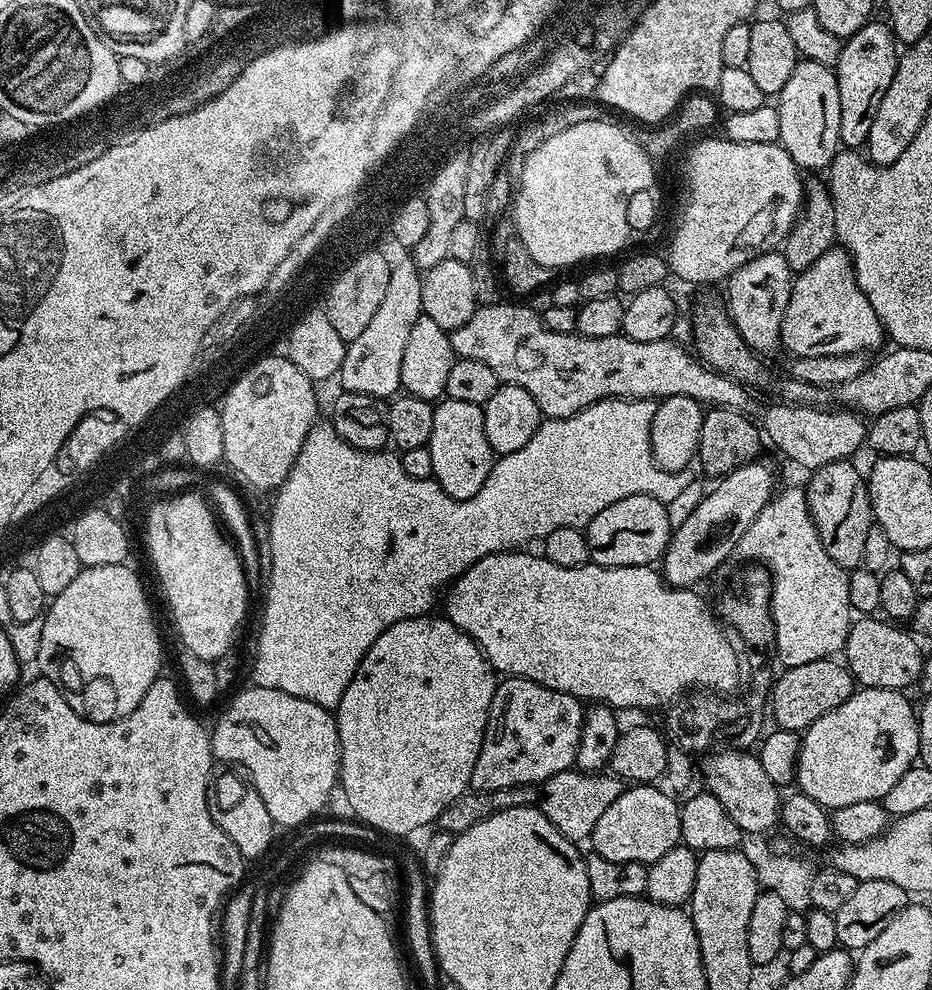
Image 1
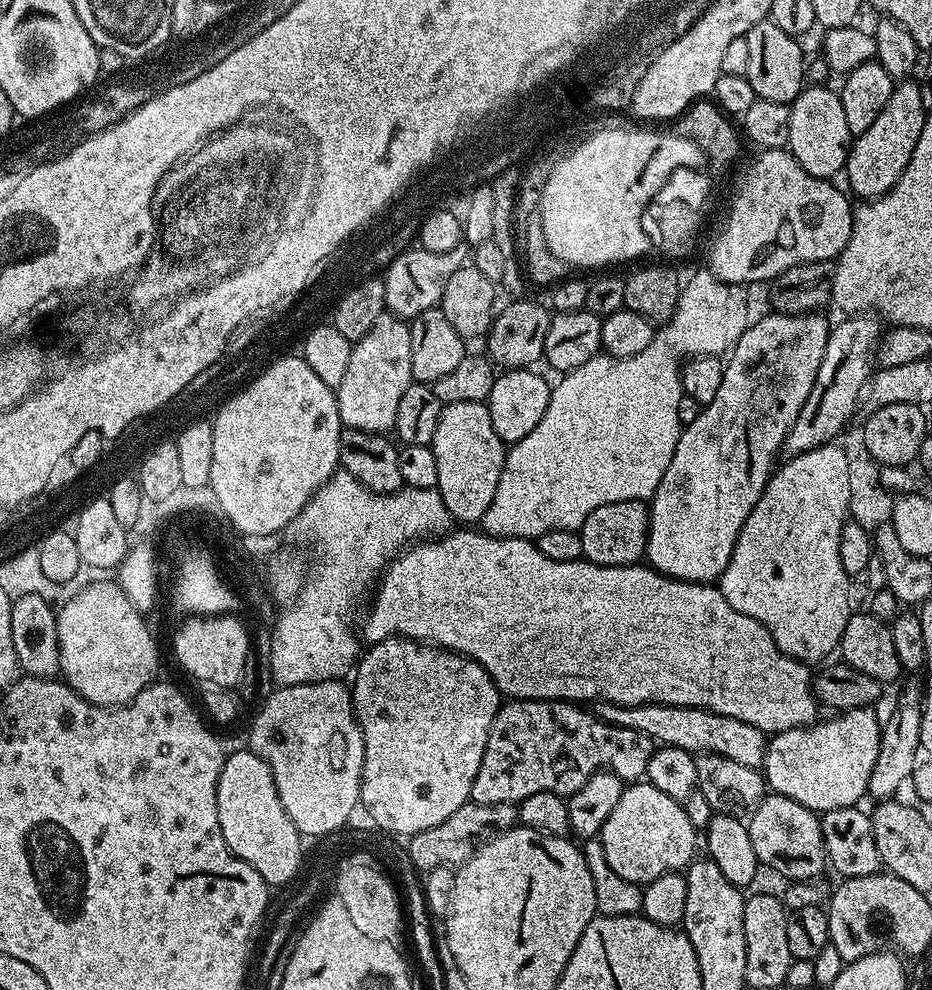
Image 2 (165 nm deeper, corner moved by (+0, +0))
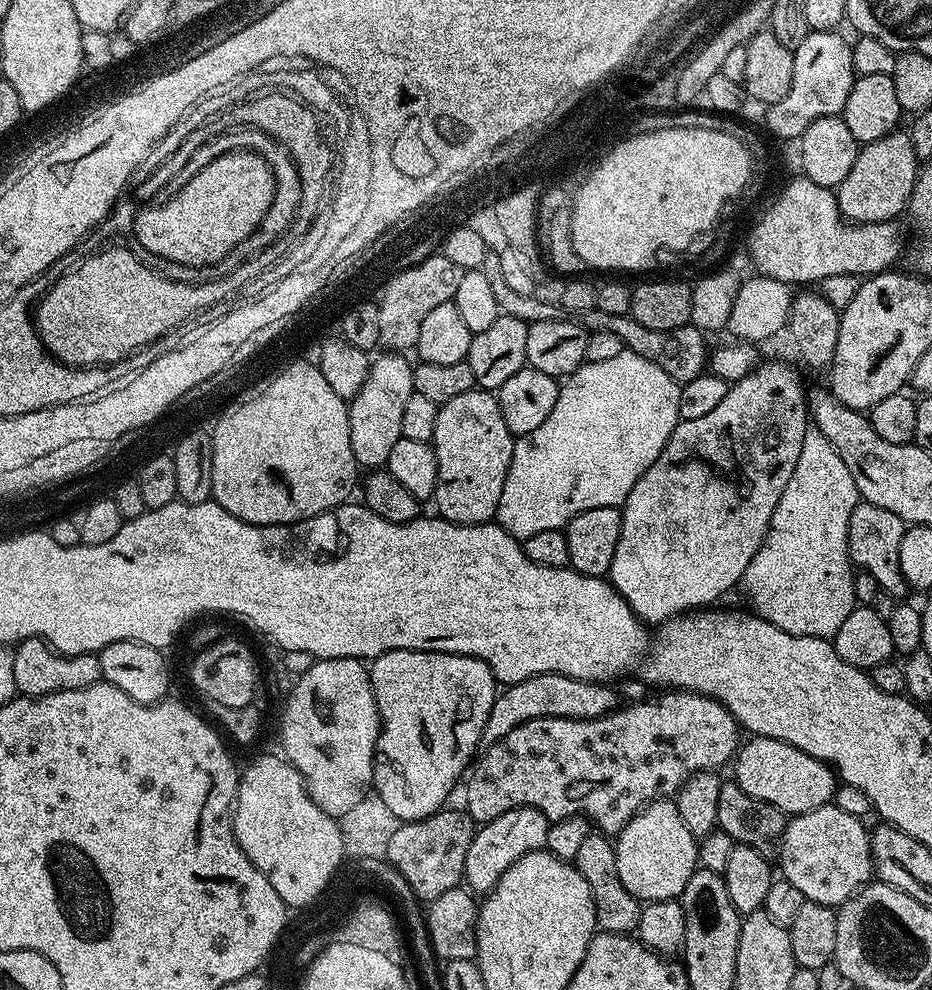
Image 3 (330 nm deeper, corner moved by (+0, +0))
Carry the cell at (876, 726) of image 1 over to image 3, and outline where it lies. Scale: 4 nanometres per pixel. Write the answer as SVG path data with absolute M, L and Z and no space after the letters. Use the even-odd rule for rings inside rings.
M753 735L749 742L741 743L735 757L734 782L750 798L762 804L778 806L786 814L812 812L835 797L838 777L825 761L814 758L792 744L774 738Z

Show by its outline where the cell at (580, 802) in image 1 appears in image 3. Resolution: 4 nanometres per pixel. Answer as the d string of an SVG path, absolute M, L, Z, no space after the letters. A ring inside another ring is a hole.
M530 806L506 810L506 814L498 814L498 818L479 825L472 835L470 850L466 850L463 883L476 894L491 892L502 874L506 874L506 870L510 870L510 866L518 862L518 858L547 849L549 827L546 814Z

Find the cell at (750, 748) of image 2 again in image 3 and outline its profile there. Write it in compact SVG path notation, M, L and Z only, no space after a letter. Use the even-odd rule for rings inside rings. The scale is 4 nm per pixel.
M543 672L517 684L509 684L497 695L494 706L490 706L490 718L486 718L480 748L494 746L494 742L506 738L510 730L538 718L597 720L603 716L609 716L622 704L619 694L612 688L615 687L604 682L570 678L566 674L554 674L553 672Z

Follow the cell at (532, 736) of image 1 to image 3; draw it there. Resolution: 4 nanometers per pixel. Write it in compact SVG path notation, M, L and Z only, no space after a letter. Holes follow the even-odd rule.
M664 690L656 695L660 696L654 697L652 704L632 704L629 708L621 706L609 716L603 716L597 720L538 718L537 720L526 722L514 730L510 730L510 734L506 734L506 738L494 742L494 746L483 749L482 755L475 761L471 771L467 773L468 789L464 792L465 805L463 804L463 807L477 825L482 825L494 818L498 818L498 814L506 814L506 810L530 806L531 808L542 810L542 814L546 814L549 822L565 820L571 816L587 816L601 833L618 834L626 826L626 822L630 822L630 818L638 815L653 800L675 797L680 787L696 772L720 770L720 767L727 760L729 763L735 757L742 743L742 729L740 725L736 723L734 717L730 714L730 710L726 710L726 706L722 706L716 700L703 696L700 692L682 692L679 690Z

